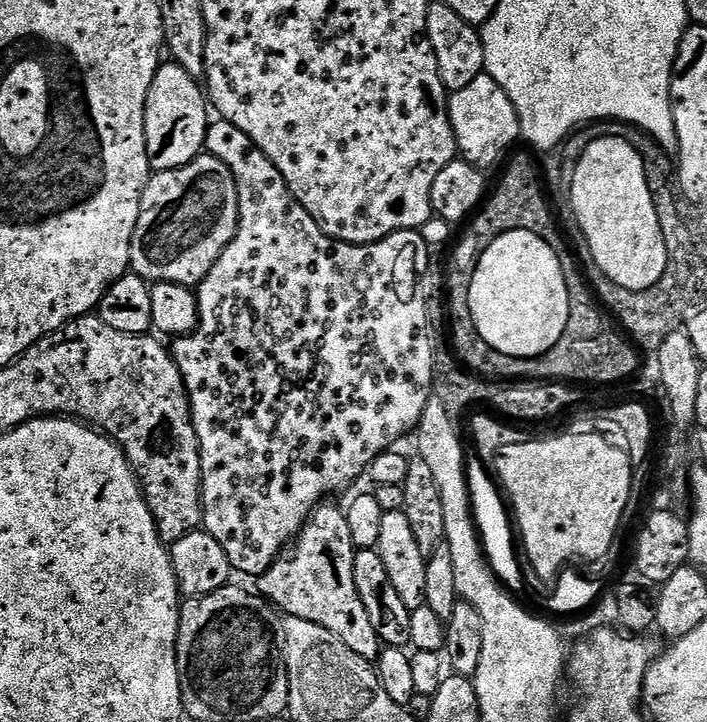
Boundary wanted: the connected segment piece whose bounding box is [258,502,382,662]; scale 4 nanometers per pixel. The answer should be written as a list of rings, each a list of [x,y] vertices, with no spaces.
[[[324,502],[317,507],[312,513],[307,524],[300,530],[299,536],[281,552],[280,557],[269,566],[263,576],[259,577],[258,587],[259,595],[267,598],[284,616],[293,616],[294,618],[302,618],[306,622],[314,622],[318,626],[322,626],[326,630],[330,630],[330,634],[334,634],[334,638],[342,638],[342,642],[346,642],[346,646],[350,646],[350,650],[354,650],[354,654],[362,654],[366,659],[376,662],[381,654],[382,645],[378,634],[374,634],[374,626],[370,622],[370,617],[366,614],[366,606],[362,606],[362,598],[358,598],[358,586],[354,586],[354,558],[357,549],[353,547],[350,536],[350,527],[347,526],[347,518],[343,511],[335,508],[334,505],[328,504],[332,502]]]

